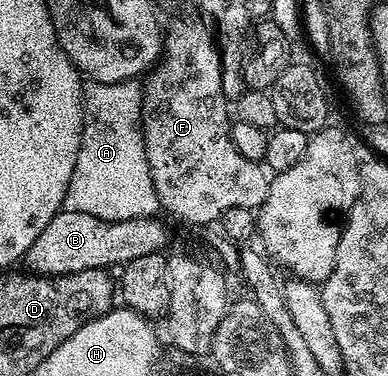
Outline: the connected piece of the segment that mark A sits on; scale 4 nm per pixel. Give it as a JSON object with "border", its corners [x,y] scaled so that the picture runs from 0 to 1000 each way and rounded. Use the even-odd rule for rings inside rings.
{"border":[[[351,210],[302,221],[229,218],[216,237],[216,351],[201,428],[165,516],[162,559],[232,566],[263,588],[302,593],[389,582],[415,559],[412,527],[376,428],[366,332],[369,229]]]}

